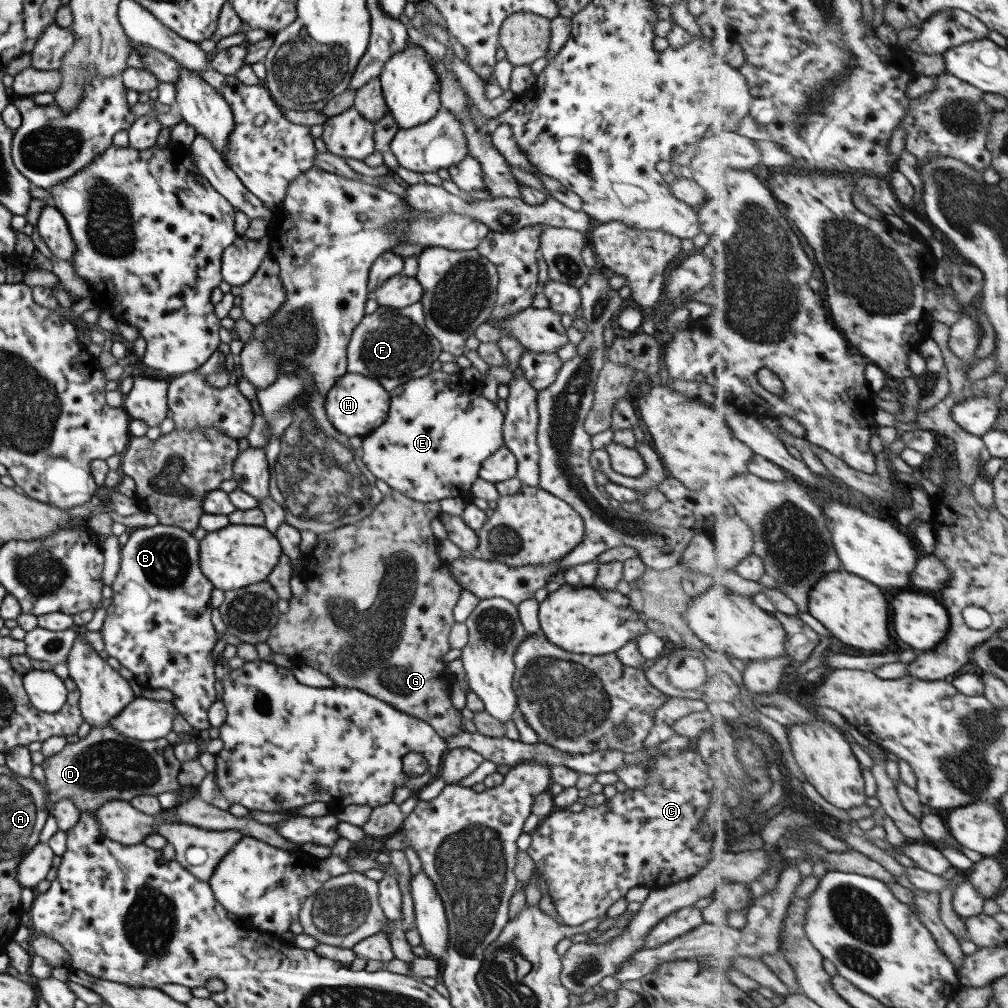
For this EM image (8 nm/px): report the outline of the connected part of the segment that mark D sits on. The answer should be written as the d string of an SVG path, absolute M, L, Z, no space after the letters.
M92 726L88 735L75 743L66 743L64 749L41 766L46 773L49 800L52 804L72 799L78 810L95 811L112 800L132 800L139 794L157 795L180 788L178 774L181 763L175 758L173 747L166 737L151 741L130 738L110 726Z

